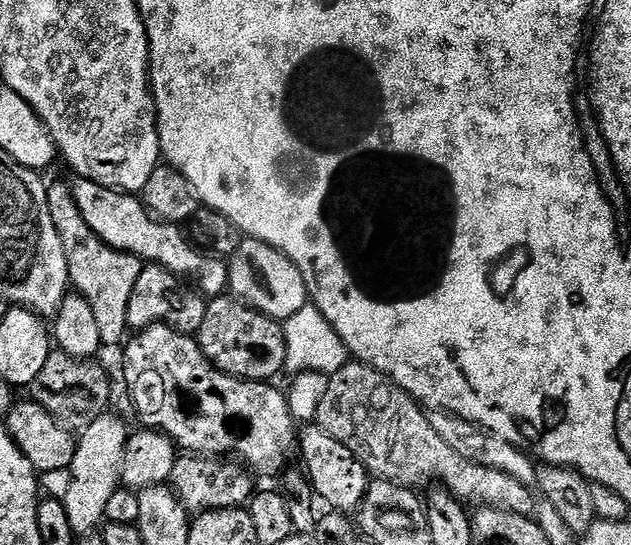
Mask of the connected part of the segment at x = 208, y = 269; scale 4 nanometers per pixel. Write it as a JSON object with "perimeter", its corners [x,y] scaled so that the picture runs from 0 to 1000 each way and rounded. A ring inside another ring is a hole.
{"perimeter":[[[122,328],[119,336],[113,339],[114,360],[124,371],[133,406],[149,422],[149,429],[155,429],[160,444],[190,462],[220,470],[230,481],[268,492],[279,506],[303,517],[311,534],[325,545],[352,543],[363,534],[363,479],[319,459],[300,439],[287,413],[239,394],[220,358],[170,345],[147,330]]]}

